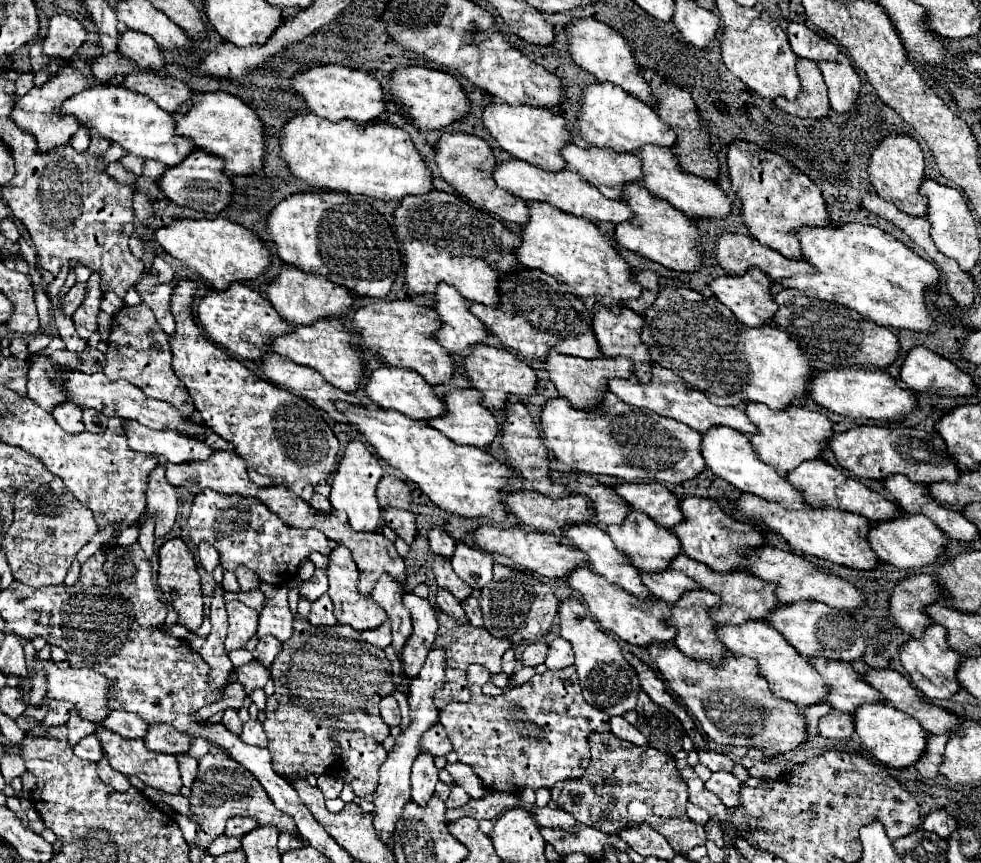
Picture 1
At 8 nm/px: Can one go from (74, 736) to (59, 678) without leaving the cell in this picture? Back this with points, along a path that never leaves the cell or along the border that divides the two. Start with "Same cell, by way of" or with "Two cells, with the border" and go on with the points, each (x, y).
Two cells, with the border (66, 725), (68, 714), (71, 711), (77, 711), (86, 720), (97, 723)

